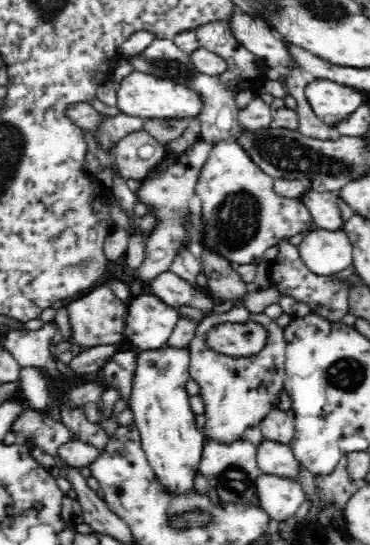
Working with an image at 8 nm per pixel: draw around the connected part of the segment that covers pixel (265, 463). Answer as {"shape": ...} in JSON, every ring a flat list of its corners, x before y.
{"shape":[[263,437,263,441,257,445,256,456,261,473,295,478,298,482,298,468,301,463,294,458,290,445,275,443]]}

